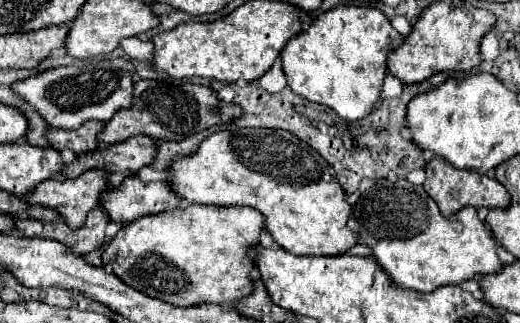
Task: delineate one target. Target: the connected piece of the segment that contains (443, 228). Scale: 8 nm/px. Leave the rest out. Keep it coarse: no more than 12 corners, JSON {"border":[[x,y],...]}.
{"border":[[379,181],[353,215],[399,287],[431,293],[503,267],[465,207]]}

